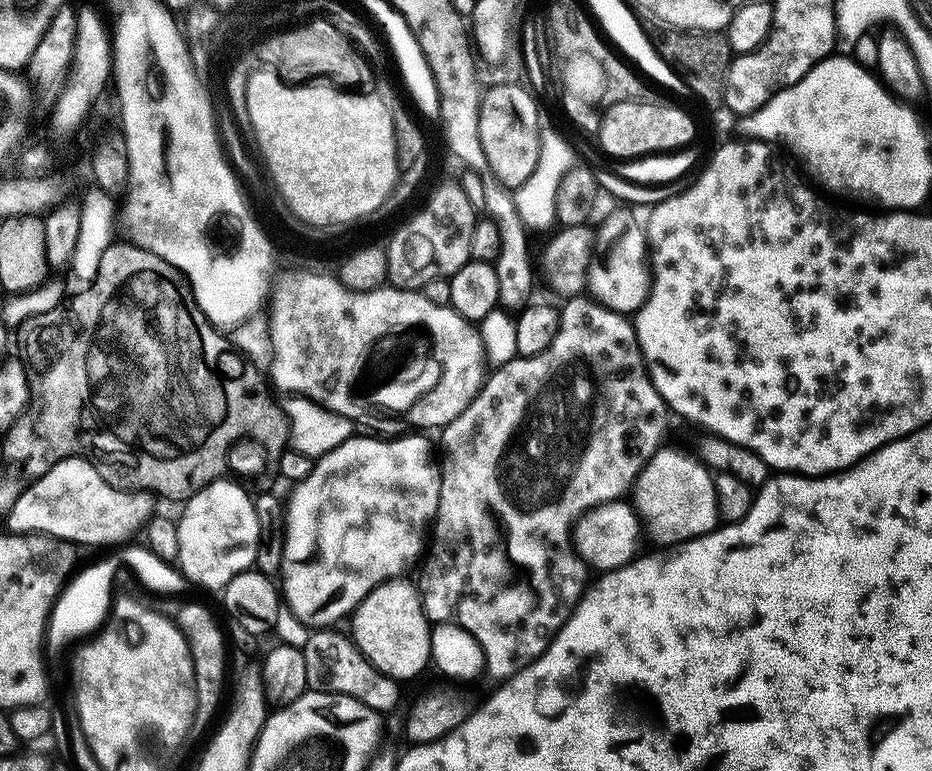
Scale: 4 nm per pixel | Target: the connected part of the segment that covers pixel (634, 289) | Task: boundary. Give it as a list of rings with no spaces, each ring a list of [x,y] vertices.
[[[632,220],[616,236],[608,249],[597,247],[588,264],[586,292],[591,299],[611,312],[635,314],[644,304],[650,287],[650,264],[646,259],[646,228]]]

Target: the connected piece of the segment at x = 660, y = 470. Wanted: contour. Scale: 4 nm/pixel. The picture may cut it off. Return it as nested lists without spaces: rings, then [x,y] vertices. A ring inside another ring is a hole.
[[[661,446],[632,485],[630,503],[636,509],[643,535],[656,543],[653,545],[685,544],[688,540],[716,531],[720,520],[716,482],[713,473],[697,457],[696,460],[676,448]]]

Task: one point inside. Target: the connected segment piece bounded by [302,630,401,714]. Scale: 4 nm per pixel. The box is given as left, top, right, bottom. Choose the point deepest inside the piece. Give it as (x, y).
(334, 663)

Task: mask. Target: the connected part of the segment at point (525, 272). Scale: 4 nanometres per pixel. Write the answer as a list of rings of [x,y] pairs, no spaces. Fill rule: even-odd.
[[[468,170],[463,178],[460,178],[460,185],[463,192],[468,198],[472,207],[482,212],[485,206],[490,210],[489,217],[499,224],[500,228],[500,250],[499,256],[494,261],[494,267],[498,274],[498,298],[500,299],[499,307],[507,310],[509,313],[516,314],[528,307],[532,296],[532,282],[534,274],[532,264],[529,261],[528,242],[526,235],[527,229],[521,222],[520,215],[517,212],[515,199],[505,190],[496,190],[492,182],[481,176],[478,171]],[[482,184],[484,192],[482,193]]]

